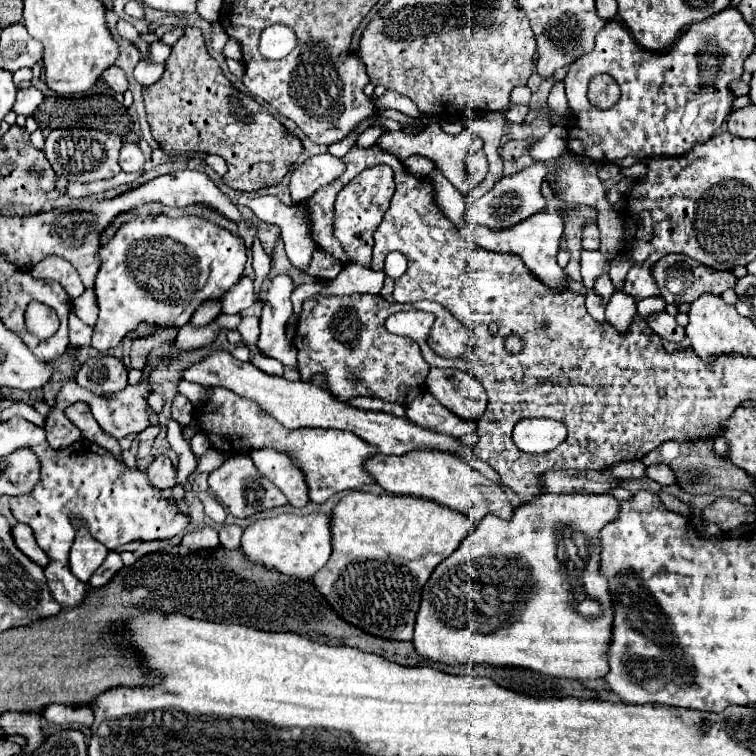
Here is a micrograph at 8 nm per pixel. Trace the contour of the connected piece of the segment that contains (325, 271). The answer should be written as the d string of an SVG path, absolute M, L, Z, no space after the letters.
M315 248L313 252L313 260L307 268L307 274L315 276L315 278L327 278L327 280L333 280L339 272L341 272L343 264L339 260L335 260L331 254L323 252L321 248Z

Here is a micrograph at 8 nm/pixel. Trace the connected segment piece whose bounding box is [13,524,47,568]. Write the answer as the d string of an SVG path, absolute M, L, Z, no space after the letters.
M15 524L13 538L23 554L27 554L33 562L37 562L43 568L47 566L47 554L39 548L39 544L35 544L35 534L31 532L31 528L27 528L27 524Z

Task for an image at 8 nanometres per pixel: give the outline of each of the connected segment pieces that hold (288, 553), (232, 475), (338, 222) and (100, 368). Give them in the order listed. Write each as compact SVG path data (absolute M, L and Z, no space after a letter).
M311 512L305 516L279 514L273 518L257 520L245 528L241 548L251 562L261 562L287 576L311 578L327 564L331 556L331 514L329 512Z
M249 456L227 458L215 472L209 474L209 488L221 500L221 504L237 518L247 518L257 512L287 504L287 498L279 492L279 488L275 488L269 480L265 480L265 476L255 468Z
M387 165L365 168L347 188L343 188L335 202L335 220L333 220L333 236L341 242L341 248L349 256L351 262L359 262L361 266L371 266L373 252L373 234L381 224L383 214L390 206L391 196L395 192L394 174Z
M101 356L101 358L87 360L81 366L75 380L83 388L103 396L103 394L119 392L127 386L127 370L121 360L113 356Z

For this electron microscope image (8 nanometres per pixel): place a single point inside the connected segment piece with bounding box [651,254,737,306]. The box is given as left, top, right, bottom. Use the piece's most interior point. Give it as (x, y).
(695, 279)

